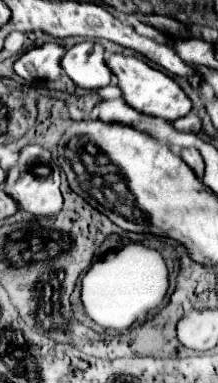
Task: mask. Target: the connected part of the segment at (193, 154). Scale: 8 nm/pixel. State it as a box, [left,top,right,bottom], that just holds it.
[181,148,201,178]

